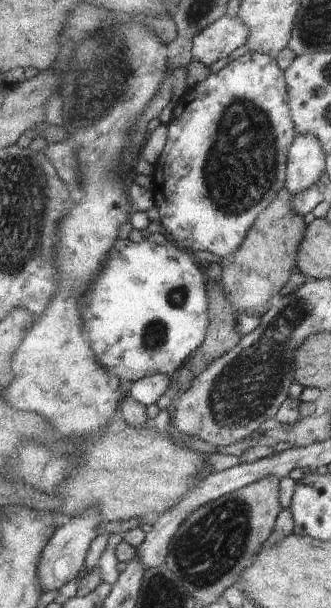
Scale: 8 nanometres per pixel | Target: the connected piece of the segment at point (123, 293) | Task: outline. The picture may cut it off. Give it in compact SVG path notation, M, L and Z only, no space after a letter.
M118 239L113 251L108 254L107 259L103 262L102 273L100 273L96 280L91 284L89 291L81 298L82 300L82 318L90 318L92 316L92 334L88 334L90 344L94 346L98 358L102 362L106 362L106 366L116 373L122 380L129 380L132 383L152 376L156 373L168 373L176 377L177 372L192 358L193 354L205 343L209 328L211 326L211 300L209 295L209 278L206 274L206 269L196 261L193 253L186 249L179 247L174 242L167 245L161 245L150 240L145 239L142 242L133 242L130 239Z

